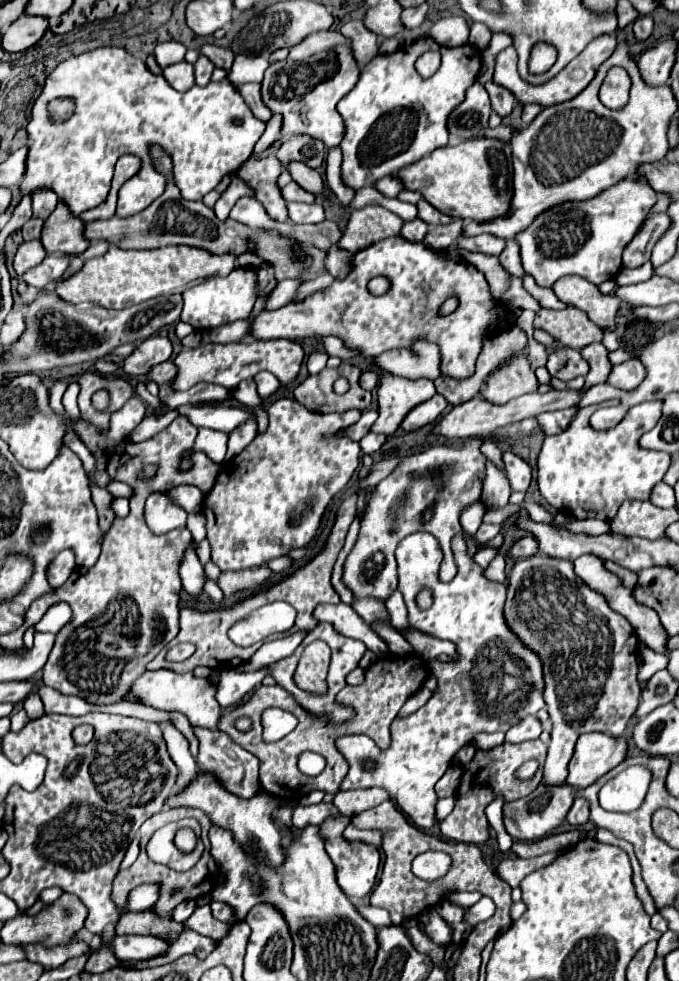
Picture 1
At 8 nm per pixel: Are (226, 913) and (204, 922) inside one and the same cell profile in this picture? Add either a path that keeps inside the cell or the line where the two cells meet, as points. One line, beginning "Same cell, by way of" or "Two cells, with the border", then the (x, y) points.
Two cells, with the border (210, 905), (211, 912), (213, 913), (213, 918), (216, 918), (217, 920), (220, 920), (221, 922), (224, 922), (226, 924), (231, 924)

